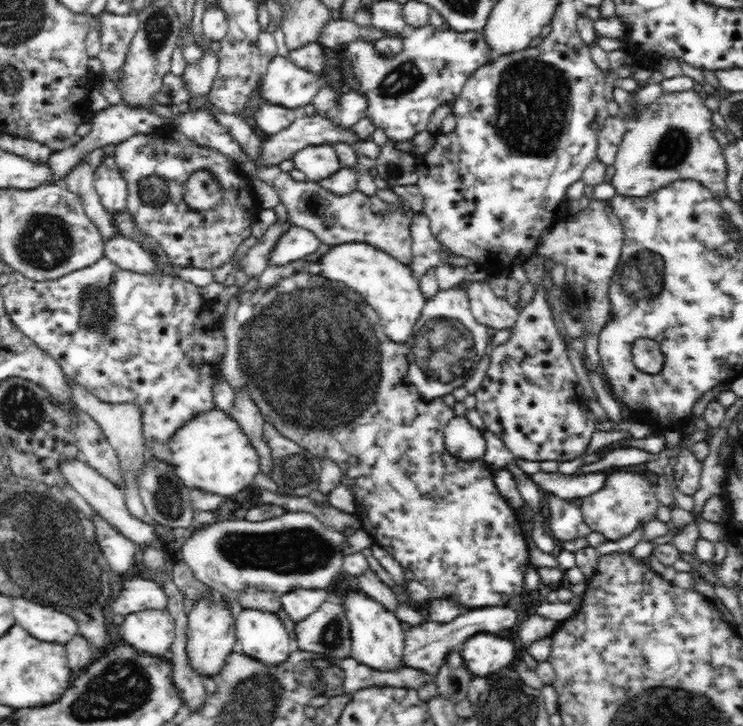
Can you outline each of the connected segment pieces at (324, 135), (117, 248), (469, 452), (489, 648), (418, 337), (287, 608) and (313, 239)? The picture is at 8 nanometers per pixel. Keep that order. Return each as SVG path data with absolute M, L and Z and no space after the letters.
M305 114L299 118L296 117L288 128L277 132L271 137L267 137L265 143L262 145L261 162L265 162L265 164L279 164L279 162L282 162L282 159L291 158L296 152L307 146L334 144L334 142L345 142L349 145L355 145L368 140L371 140L371 138L365 138L365 135L358 131L354 125L344 126L343 124L336 124L325 114L314 116Z
M118 233L104 239L103 255L113 260L120 267L140 273L156 271L154 262L145 252L145 248L132 238L132 236Z
M455 416L443 430L444 448L462 463L482 460L487 444L482 431L474 427L466 416Z
M476 633L459 649L466 668L474 676L486 677L491 672L510 666L515 643L493 633Z
M459 286L439 291L437 294L425 301L416 318L410 336L404 342L408 348L407 379L416 385L416 388L427 399L443 397L451 393L455 388L463 386L468 376L472 376L476 364L486 355L486 348L490 342L488 327L480 324L471 313L469 305L468 287Z
M296 589L280 596L281 608L288 614L288 618L298 625L312 613L324 600L331 596L325 589Z
M292 224L291 228L280 238L274 250L275 265L287 265L313 254L323 244L312 230Z

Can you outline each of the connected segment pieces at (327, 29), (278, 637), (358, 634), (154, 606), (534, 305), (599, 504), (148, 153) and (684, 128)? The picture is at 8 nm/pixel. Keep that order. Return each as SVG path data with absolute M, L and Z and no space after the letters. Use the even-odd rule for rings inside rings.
M326 18L324 24L322 24L320 30L318 30L316 42L322 47L334 50L343 47L346 42L350 42L350 40L354 40L354 38L358 38L358 36L363 36L372 42L382 34L382 31L372 26L361 27L351 19L334 20L332 18Z
M242 609L235 616L237 651L268 666L277 667L294 650L283 621L272 613Z
M361 591L348 592L340 599L345 604L351 628L351 656L360 664L382 672L395 673L408 667L405 663L407 634L402 630L402 621L397 615Z
M144 578L128 580L122 594L112 602L116 614L134 614L143 610L167 610L168 595L157 581Z
M542 281L534 285L532 300L518 315L509 340L496 345L490 356L490 364L475 392L475 408L483 418L490 432L497 434L505 445L522 460L573 460L584 453L594 430L594 415L586 405L582 387L574 371L574 365L568 359L565 345L554 325L554 316L546 298L546 288Z
M634 466L608 469L604 471L604 485L600 490L581 500L584 520L594 532L603 534L606 541L626 538L636 532L638 526L656 519L661 505L656 496L657 486L643 467L637 470Z
M166 128L150 134L135 134L128 140L117 143L115 148L118 166L127 180L127 206L132 212L136 225L152 236L168 254L172 264L182 268L217 269L229 262L239 245L251 236L251 226L258 217L258 204L253 195L252 181L248 174L240 170L240 162L226 156L213 146L206 146L192 140L180 129ZM196 168L207 168L224 188L224 206L220 210L208 210L207 213L192 212L183 203L180 196L180 184Z
M693 89L681 92L668 92L660 95L637 120L629 123L627 132L618 143L614 158L614 176L610 184L616 195L628 198L644 198L660 187L668 186L680 178L695 178L703 182L716 195L725 188L724 172L726 161L720 153L720 126L711 120L712 112L702 105Z

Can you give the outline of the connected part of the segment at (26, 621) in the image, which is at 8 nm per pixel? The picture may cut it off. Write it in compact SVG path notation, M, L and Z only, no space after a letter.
M15 597L13 611L15 622L24 626L38 640L66 644L78 634L75 618L68 614L60 614L52 608L34 604L26 598Z

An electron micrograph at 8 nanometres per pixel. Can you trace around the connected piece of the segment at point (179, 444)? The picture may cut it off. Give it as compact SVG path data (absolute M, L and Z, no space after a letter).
M218 408L207 413L197 414L191 421L188 421L172 439L171 449L173 455L169 463L173 465L176 469L175 473L189 488L198 487L206 492L230 496L230 494L244 490L248 484L252 484L256 474L260 472L260 455L251 443L249 436L230 413Z

